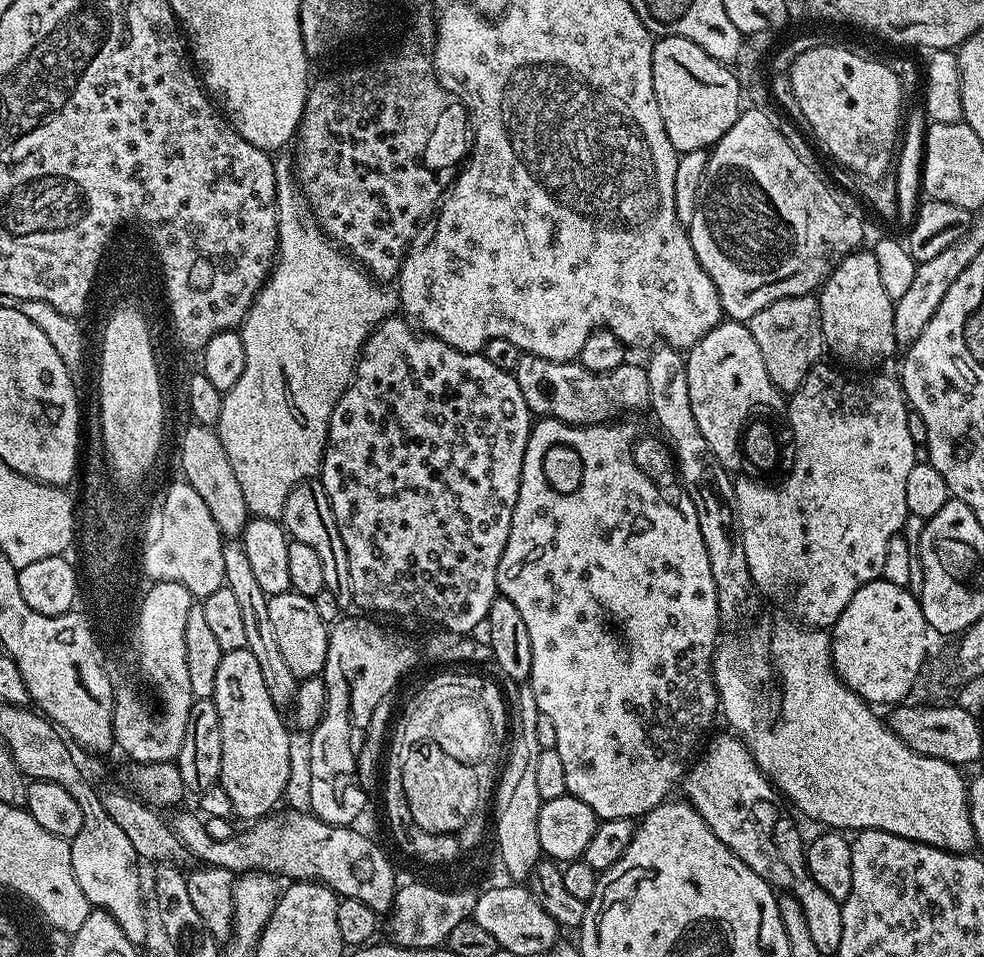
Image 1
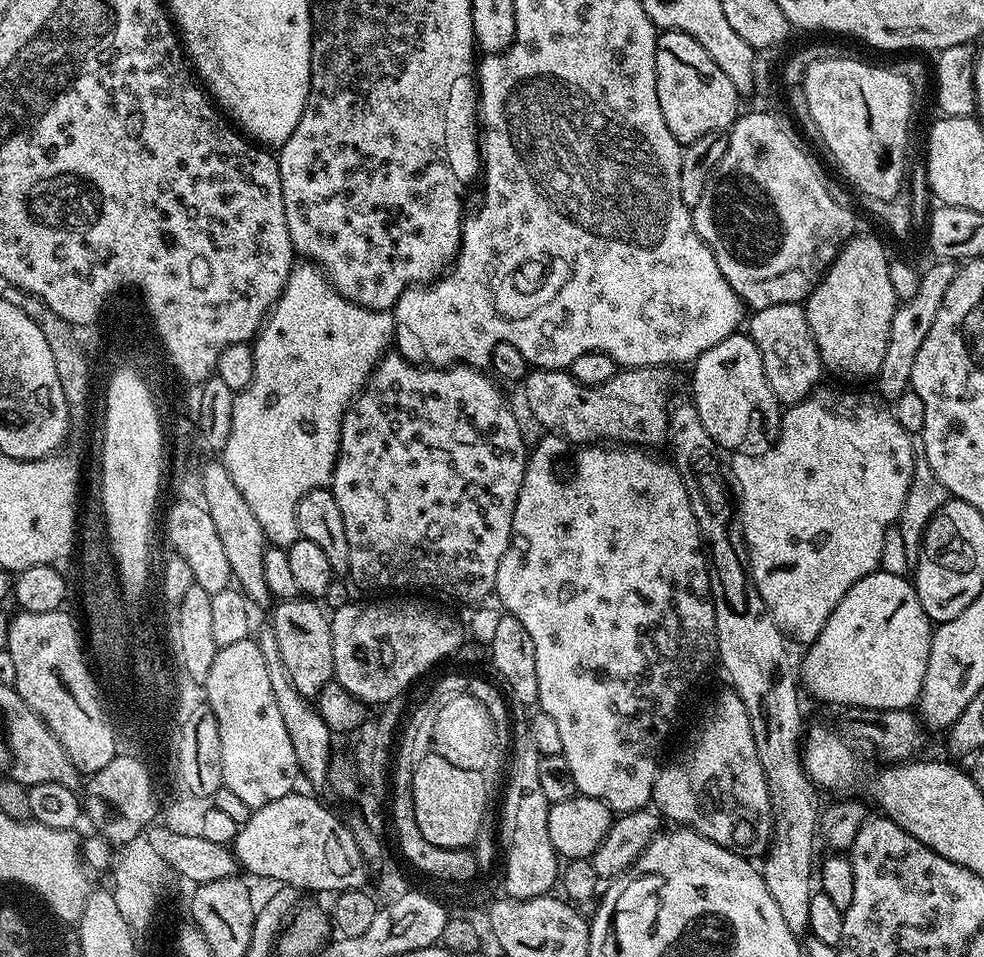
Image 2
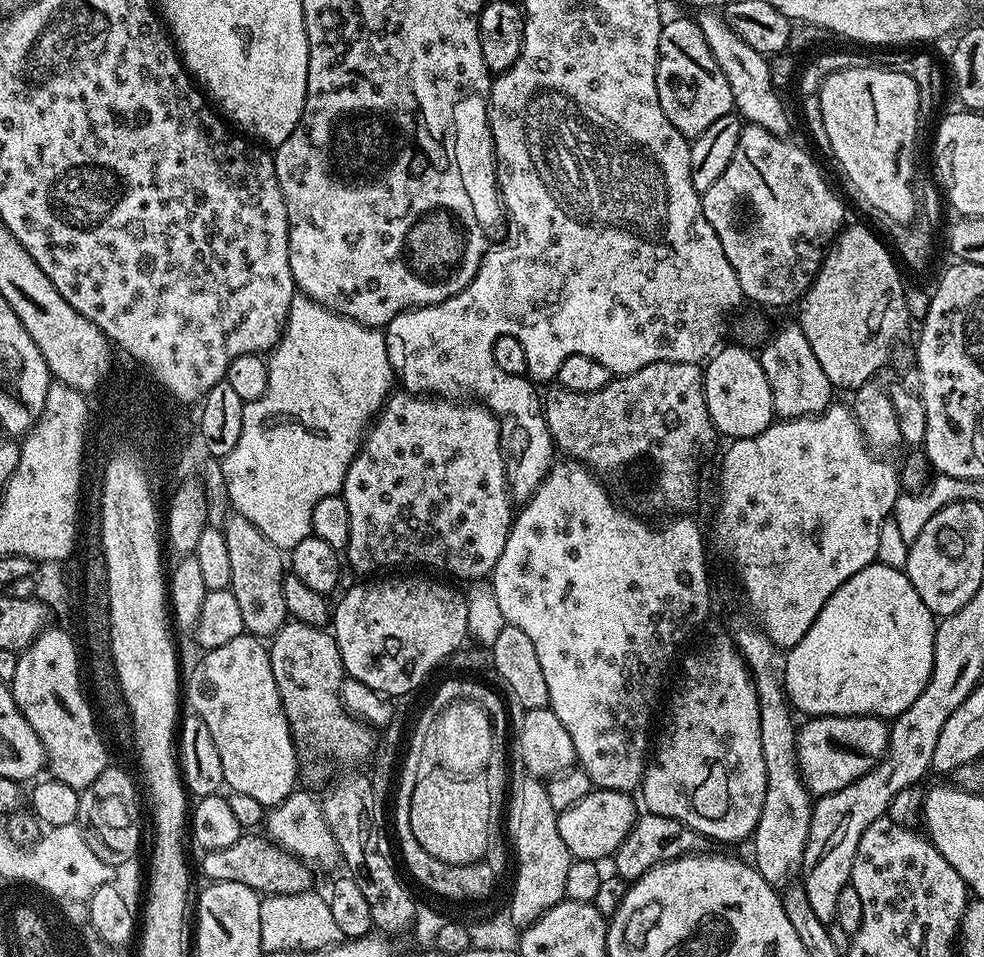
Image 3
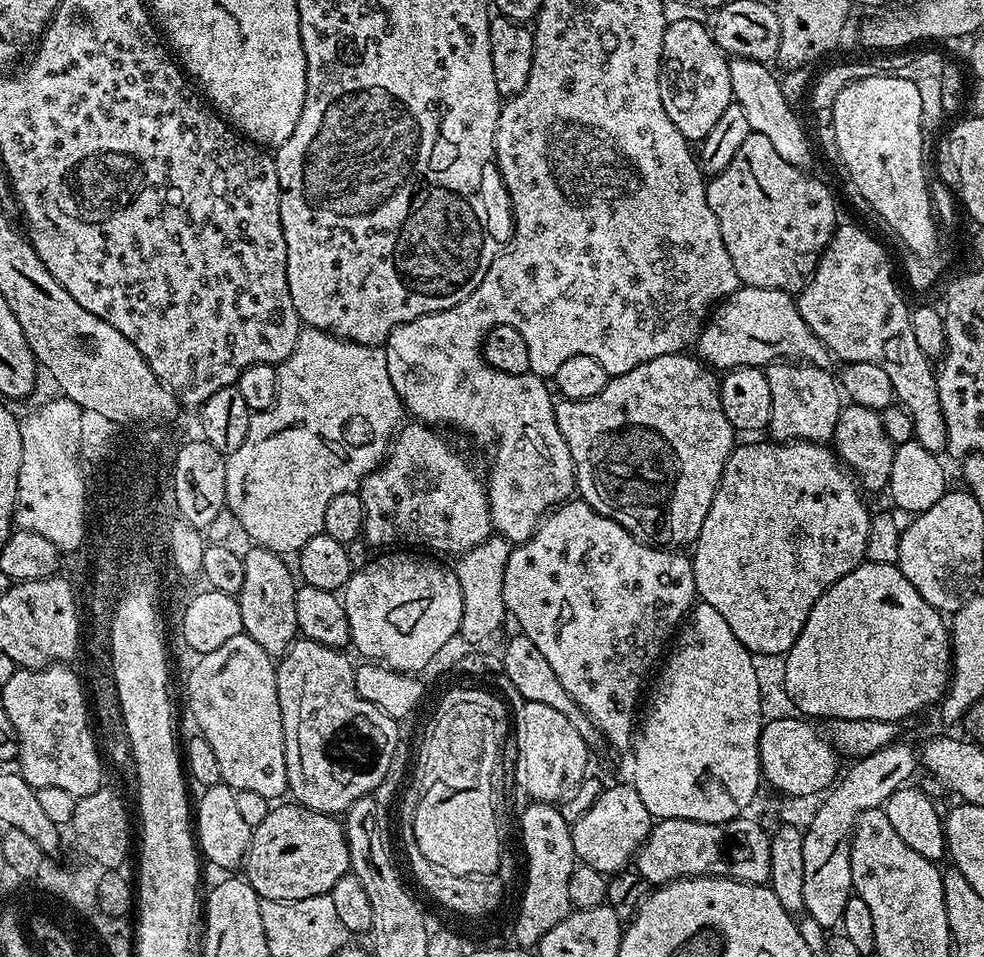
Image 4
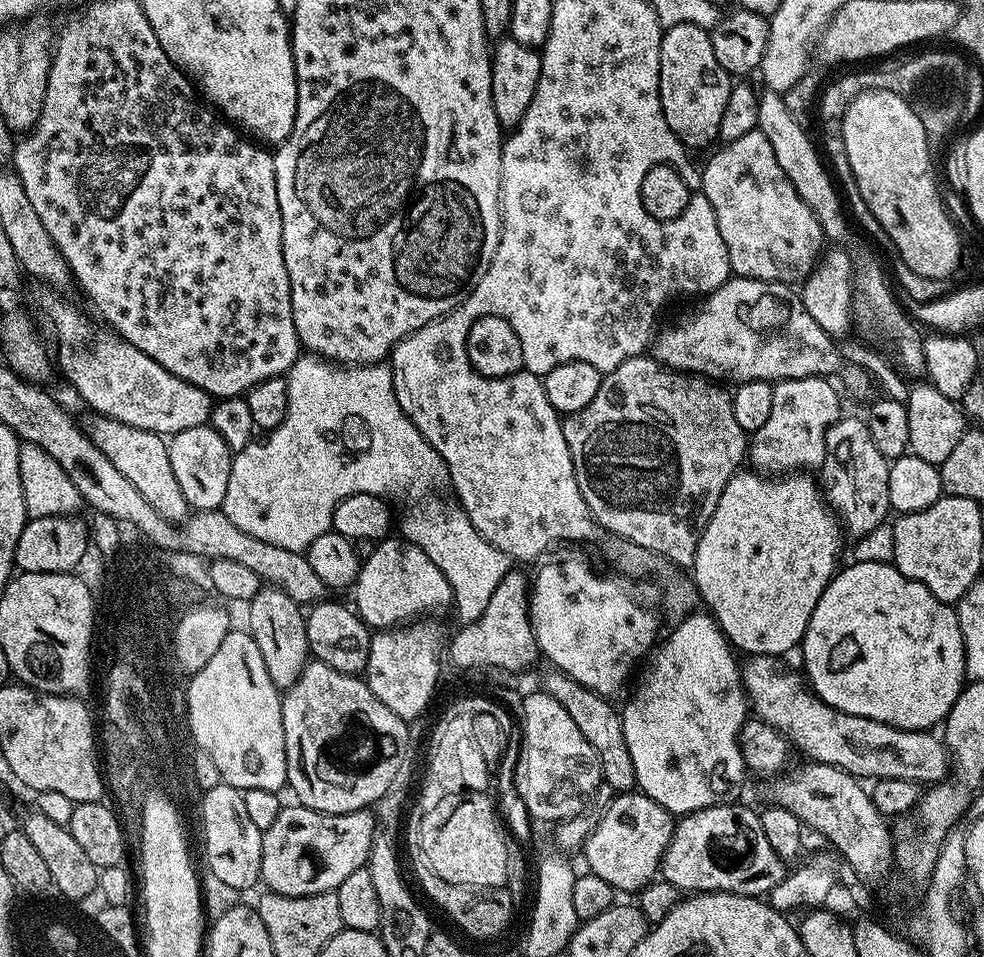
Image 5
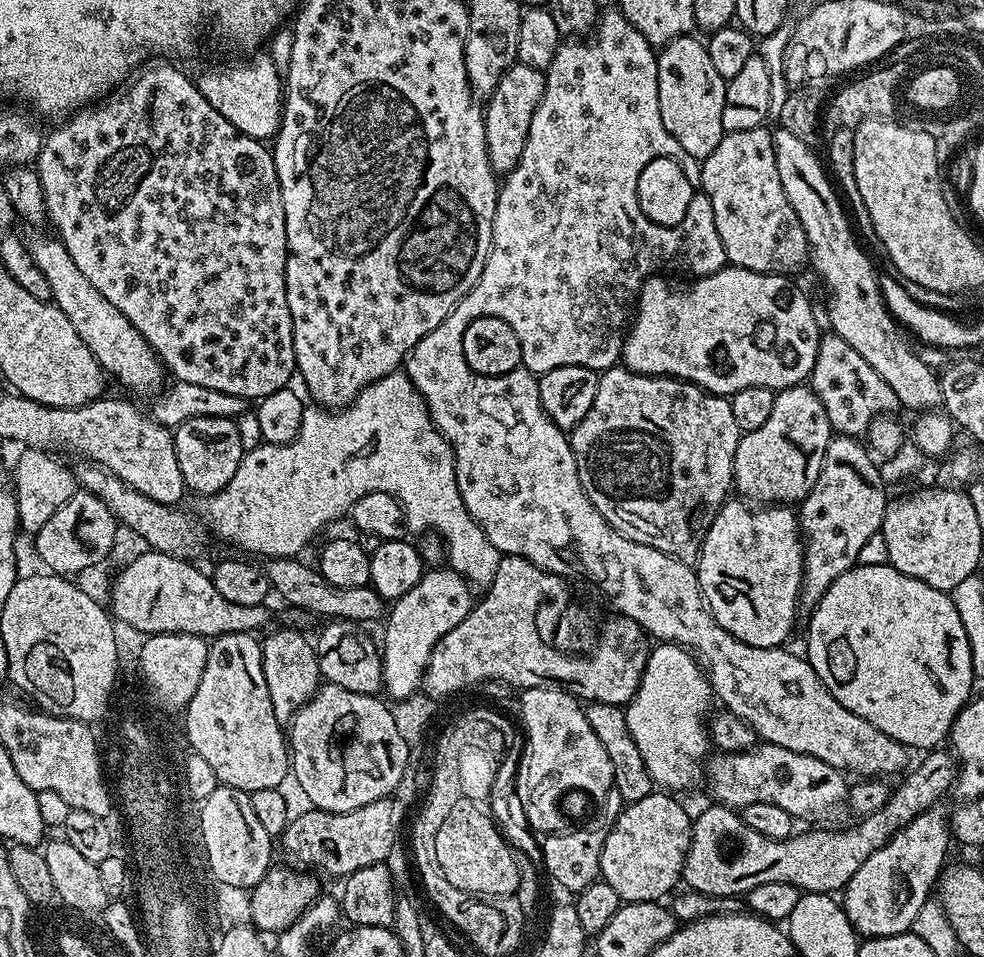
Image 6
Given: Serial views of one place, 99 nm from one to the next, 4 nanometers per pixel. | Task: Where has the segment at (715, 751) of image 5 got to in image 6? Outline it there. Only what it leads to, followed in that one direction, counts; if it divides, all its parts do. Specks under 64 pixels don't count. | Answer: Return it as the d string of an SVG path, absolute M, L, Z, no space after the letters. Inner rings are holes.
M660 642L649 651L638 690L624 713L630 738L638 745L653 785L680 794L699 776L701 779L702 765L710 752L706 713L713 707L711 704L714 704L712 684L687 648Z

